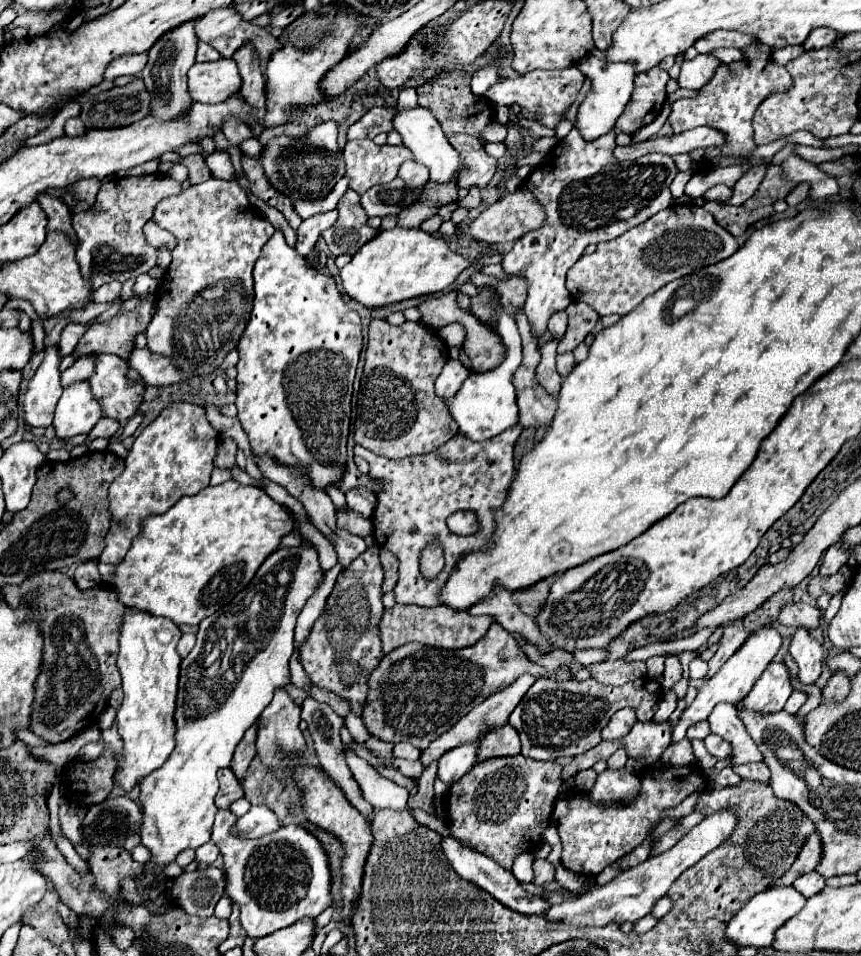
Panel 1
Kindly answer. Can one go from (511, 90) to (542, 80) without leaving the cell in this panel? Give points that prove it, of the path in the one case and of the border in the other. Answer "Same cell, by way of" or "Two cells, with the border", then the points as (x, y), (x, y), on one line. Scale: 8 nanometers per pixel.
Same cell, by way of (526, 88)

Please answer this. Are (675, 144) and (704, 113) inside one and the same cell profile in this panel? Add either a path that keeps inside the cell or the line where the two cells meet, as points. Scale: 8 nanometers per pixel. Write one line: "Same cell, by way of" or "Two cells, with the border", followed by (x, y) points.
Two cells, with the border (674, 134), (681, 134), (697, 127), (707, 126), (720, 131), (724, 135), (725, 144), (722, 144), (722, 146), (698, 148), (689, 154)

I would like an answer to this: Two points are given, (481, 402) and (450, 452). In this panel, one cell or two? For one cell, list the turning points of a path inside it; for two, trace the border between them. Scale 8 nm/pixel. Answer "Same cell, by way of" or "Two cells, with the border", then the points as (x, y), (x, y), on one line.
Two cells, with the border (459, 432), (467, 436), (472, 442), (481, 442), (492, 439), (495, 435), (500, 435), (518, 422)

